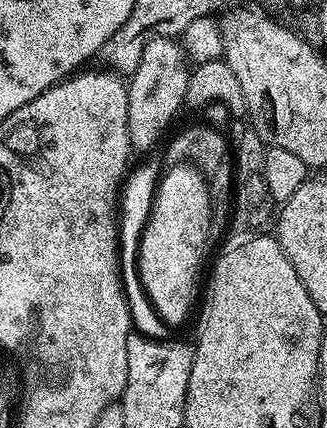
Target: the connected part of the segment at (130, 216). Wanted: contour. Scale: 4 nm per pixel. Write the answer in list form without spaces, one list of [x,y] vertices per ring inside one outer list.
[[[151,157],[145,158],[146,161],[137,168],[135,166],[123,182],[118,203],[118,256],[121,281],[124,285],[124,294],[127,295],[128,310],[131,313],[132,326],[135,332],[143,334],[144,337],[167,340],[170,335],[170,327],[158,316],[156,309],[149,300],[148,293],[140,281],[138,268],[140,237],[148,223],[153,199],[156,197],[156,188],[164,169],[158,158]]]

